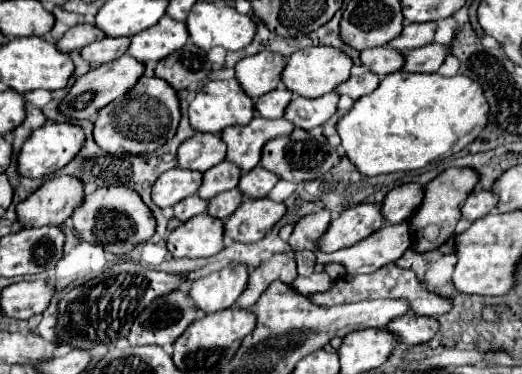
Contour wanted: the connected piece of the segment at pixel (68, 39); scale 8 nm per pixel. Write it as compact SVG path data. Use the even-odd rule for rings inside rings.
M80 23L76 27L72 27L56 45L60 51L64 53L70 53L72 49L82 49L86 47L88 43L94 43L94 41L100 41L104 39L106 33L102 29L98 29L96 25L92 27L90 23Z

